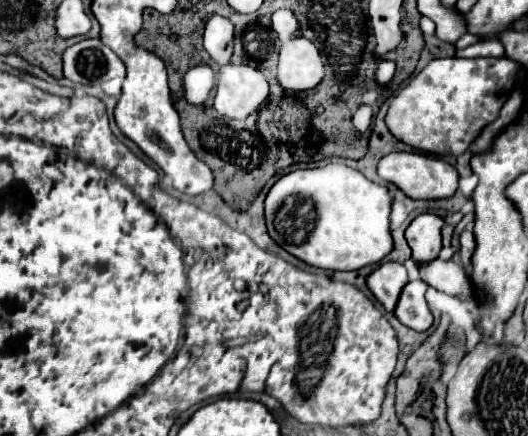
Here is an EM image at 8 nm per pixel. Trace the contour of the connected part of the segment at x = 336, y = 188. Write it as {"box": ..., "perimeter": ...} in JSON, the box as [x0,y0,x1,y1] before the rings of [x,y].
{"box":[264,164,394,270],"perimeter":[[[346,164],[294,170],[270,188],[264,204],[270,236],[310,266],[358,270],[368,264],[378,264],[394,248],[390,232],[392,198],[388,188],[370,182]]]}

